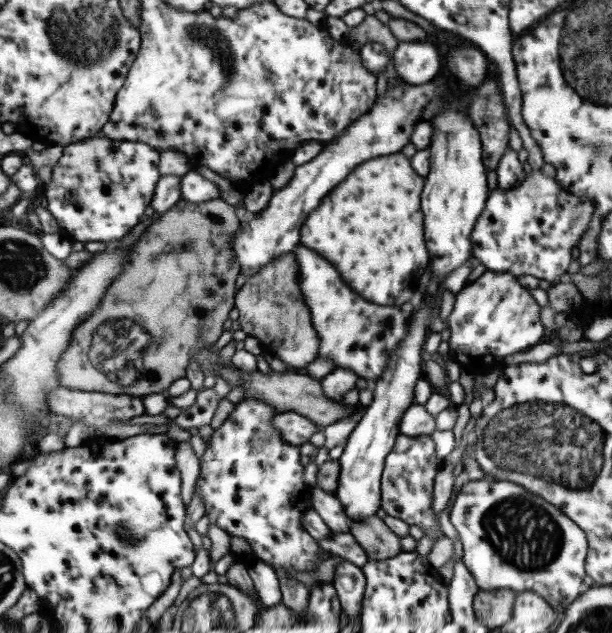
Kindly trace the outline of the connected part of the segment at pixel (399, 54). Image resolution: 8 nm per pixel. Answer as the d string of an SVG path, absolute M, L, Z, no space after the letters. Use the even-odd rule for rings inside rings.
M430 41L401 42L394 53L396 71L400 80L415 86L432 81L440 67L443 57Z

